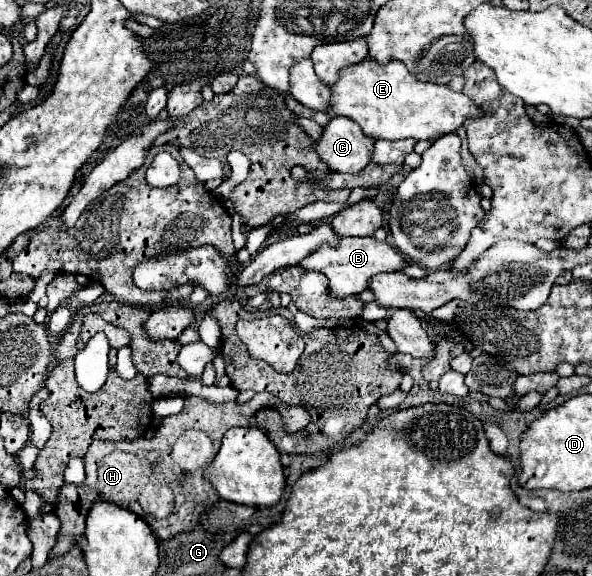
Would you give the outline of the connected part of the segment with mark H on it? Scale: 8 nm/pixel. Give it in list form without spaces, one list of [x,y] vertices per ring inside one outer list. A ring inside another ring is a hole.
[[[263,391],[256,393],[248,402],[225,402],[211,404],[197,396],[185,398],[185,418],[183,410],[175,416],[163,418],[151,440],[119,440],[119,442],[103,442],[95,440],[85,454],[85,470],[87,478],[83,484],[65,484],[59,492],[59,514],[61,528],[57,534],[57,542],[49,552],[49,560],[61,558],[73,544],[77,544],[79,536],[85,534],[85,518],[95,502],[113,502],[137,516],[141,516],[155,532],[159,540],[169,540],[177,534],[193,530],[201,514],[205,514],[211,506],[215,506],[221,498],[213,484],[203,478],[205,468],[215,458],[221,446],[221,436],[231,426],[249,426],[251,417],[265,407],[274,407],[281,411],[284,429],[287,432],[298,432],[309,424],[309,414],[301,406],[283,406],[275,396]]]

